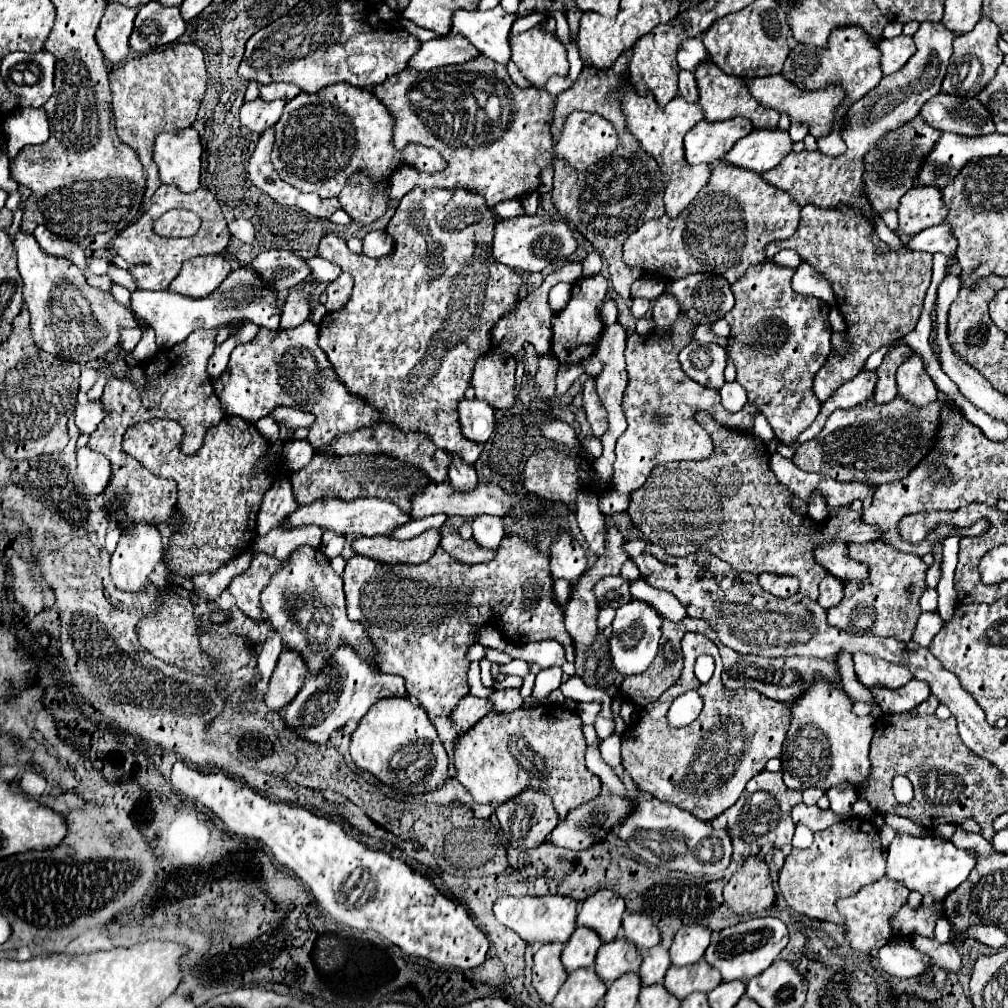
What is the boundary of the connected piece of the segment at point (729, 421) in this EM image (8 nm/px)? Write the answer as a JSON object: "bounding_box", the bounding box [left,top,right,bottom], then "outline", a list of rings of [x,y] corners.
{"bounding_box":[614,313,758,493],"outline":[[[680,313],[664,335],[658,335],[656,331],[648,335],[632,333],[626,339],[626,371],[630,383],[626,387],[622,407],[628,429],[616,443],[614,489],[618,493],[632,493],[634,489],[640,489],[656,465],[670,461],[700,461],[712,453],[710,435],[694,421],[694,413],[700,409],[706,409],[716,421],[732,429],[754,427],[754,415],[758,413],[754,405],[744,405],[740,413],[728,413],[722,407],[718,389],[708,389],[692,381],[680,369],[678,353],[694,339],[696,325],[698,323]]]}

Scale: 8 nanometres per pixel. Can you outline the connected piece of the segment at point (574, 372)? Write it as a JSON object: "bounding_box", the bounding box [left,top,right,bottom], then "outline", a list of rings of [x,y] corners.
{"bounding_box":[556,367,584,395],"outline":[[[560,367],[558,379],[556,379],[556,383],[558,383],[558,385],[556,385],[556,393],[558,393],[558,395],[566,393],[566,391],[570,389],[572,381],[576,381],[582,373],[584,373],[582,367]]]}

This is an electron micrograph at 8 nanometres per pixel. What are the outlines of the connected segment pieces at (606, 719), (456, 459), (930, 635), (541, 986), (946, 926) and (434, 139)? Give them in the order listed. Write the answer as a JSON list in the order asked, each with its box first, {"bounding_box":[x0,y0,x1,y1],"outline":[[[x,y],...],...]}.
[{"bounding_box":[594,701,614,739],"outline":[[[610,701],[602,703],[602,711],[598,713],[596,721],[594,721],[594,729],[598,733],[600,739],[606,739],[614,733],[614,717],[612,717],[612,707],[610,707]]]},{"bounding_box":[448,453,478,492],"outline":[[[450,453],[452,465],[448,465],[450,483],[457,491],[467,492],[478,483],[478,476],[474,465],[467,464],[458,453]]]},{"bounding_box":[914,613,942,647],"outline":[[[922,613],[920,619],[918,619],[918,625],[916,625],[916,631],[914,631],[914,641],[918,645],[924,645],[928,647],[930,641],[934,639],[934,635],[942,629],[942,621],[938,617],[938,613]]]},{"bounding_box":[532,943,568,1003],"outline":[[[544,943],[534,953],[534,967],[532,967],[532,985],[542,997],[544,1003],[552,1003],[568,973],[560,961],[562,943]]]},{"bounding_box":[936,917,952,943],"outline":[[[940,917],[938,923],[936,923],[936,939],[938,939],[940,943],[946,943],[946,941],[950,941],[950,933],[952,933],[950,923],[948,923],[944,917]]]},{"bounding_box":[372,55,612,207],"outline":[[[484,55],[476,57],[474,61],[462,63],[462,65],[448,65],[448,67],[440,67],[432,71],[406,69],[400,75],[388,79],[386,83],[372,87],[372,93],[376,99],[380,99],[380,103],[386,105],[388,113],[392,113],[394,117],[394,145],[398,149],[404,149],[408,143],[428,145],[428,147],[438,149],[440,155],[448,163],[448,167],[436,175],[420,173],[406,164],[398,167],[396,173],[392,173],[390,177],[390,197],[396,201],[400,201],[408,191],[414,189],[414,185],[418,185],[422,189],[432,189],[432,187],[470,189],[474,193],[484,195],[488,205],[494,207],[496,203],[504,199],[520,197],[528,191],[534,191],[540,183],[538,179],[540,169],[552,165],[554,153],[562,159],[568,159],[568,163],[576,171],[586,169],[612,153],[612,149],[602,149],[604,139],[608,141],[608,131],[612,125],[604,117],[594,115],[594,113],[584,113],[584,111],[576,111],[566,119],[562,137],[558,145],[554,147],[552,133],[550,133],[554,99],[548,95],[548,91],[536,89],[536,87],[528,87],[528,89],[516,87],[510,81],[506,67],[494,63],[492,59]]]}]

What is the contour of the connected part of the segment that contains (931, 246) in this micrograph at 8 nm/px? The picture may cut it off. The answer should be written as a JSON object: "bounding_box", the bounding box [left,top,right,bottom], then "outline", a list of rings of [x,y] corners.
{"bounding_box":[908,223,956,275],"outline":[[[940,223],[940,225],[920,231],[918,235],[914,235],[908,247],[914,251],[944,253],[948,259],[946,275],[949,274],[950,257],[956,255],[956,237],[952,235],[952,227],[948,223]]]}

